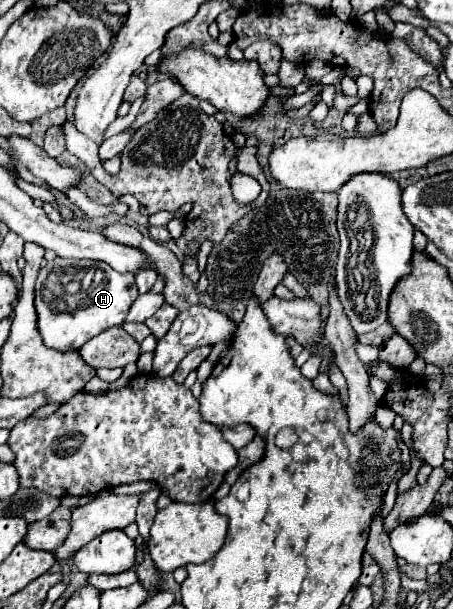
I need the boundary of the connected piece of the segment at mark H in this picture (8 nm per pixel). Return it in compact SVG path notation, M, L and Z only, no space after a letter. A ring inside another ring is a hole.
M55 258L53 262L45 262L39 270L35 284L35 310L37 310L37 328L47 344L53 350L67 352L79 350L89 338L99 332L121 326L127 318L127 310L139 296L135 276L119 274L105 262L93 260L65 260ZM71 280L79 282L79 288ZM71 290L79 290L71 294Z

